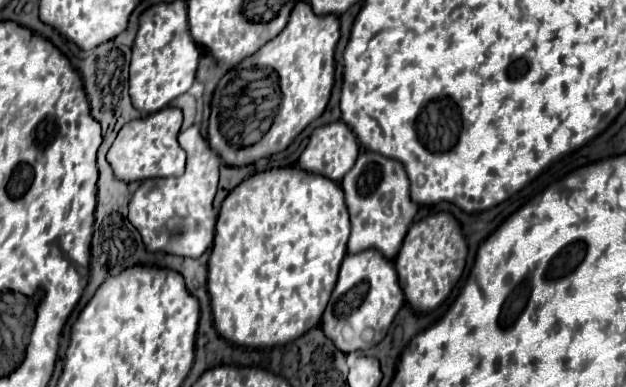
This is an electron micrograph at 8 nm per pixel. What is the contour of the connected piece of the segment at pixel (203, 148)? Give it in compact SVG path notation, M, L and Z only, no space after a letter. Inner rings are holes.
M197 125L179 133L179 145L187 153L187 167L183 175L143 181L129 201L129 221L139 231L147 251L165 251L179 257L201 257L211 247L215 235L217 215L213 199L217 193L221 159L201 137Z

